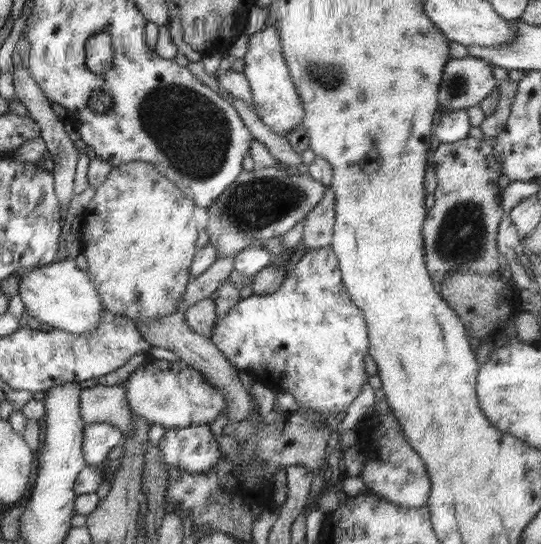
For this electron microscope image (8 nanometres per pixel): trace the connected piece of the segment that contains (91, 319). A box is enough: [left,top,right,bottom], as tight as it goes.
[17,258,105,335]

